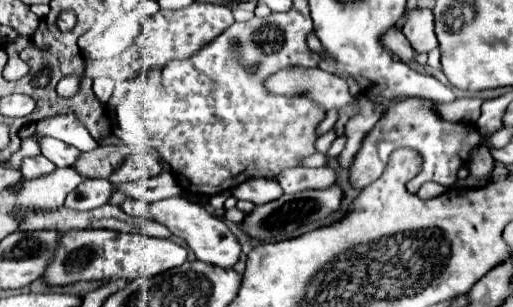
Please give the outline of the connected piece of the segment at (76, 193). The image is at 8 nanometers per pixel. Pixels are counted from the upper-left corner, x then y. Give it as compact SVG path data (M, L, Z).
M85 180L65 200L65 206L73 210L93 210L107 204L115 188L109 180Z

